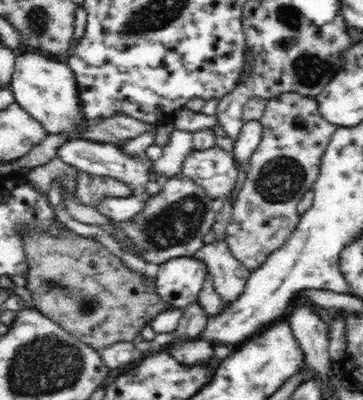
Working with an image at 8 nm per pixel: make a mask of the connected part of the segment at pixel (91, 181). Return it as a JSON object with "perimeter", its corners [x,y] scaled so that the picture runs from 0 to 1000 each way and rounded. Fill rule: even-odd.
{"perimeter":[[[209,420],[207,490],[226,510],[259,518],[287,490],[353,493],[369,478],[347,458],[306,440],[259,440]]]}

